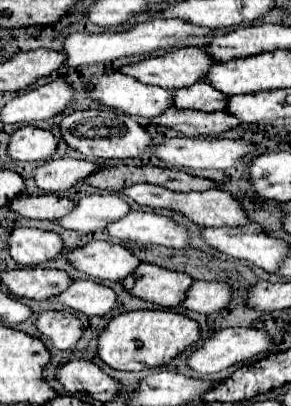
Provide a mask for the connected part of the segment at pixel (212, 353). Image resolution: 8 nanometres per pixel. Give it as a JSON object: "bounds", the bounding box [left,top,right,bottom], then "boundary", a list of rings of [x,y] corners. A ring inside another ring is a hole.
{"bounds":[187,328,275,376],"boundary":[[[225,328],[215,332],[201,348],[197,348],[189,358],[187,364],[197,370],[201,376],[215,374],[221,370],[227,370],[235,362],[249,362],[251,358],[261,358],[269,354],[269,348],[275,344],[275,340],[265,332],[257,328]]]}

